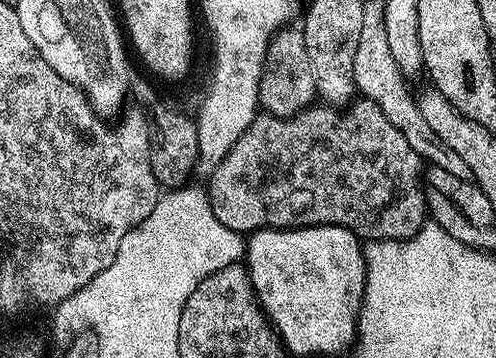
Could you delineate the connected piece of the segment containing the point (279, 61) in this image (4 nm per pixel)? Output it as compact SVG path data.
M294 25L275 31L266 50L262 76L258 86L258 105L267 115L281 119L292 117L315 102L318 90L312 73L312 60L308 57L308 45L304 45L304 33Z

